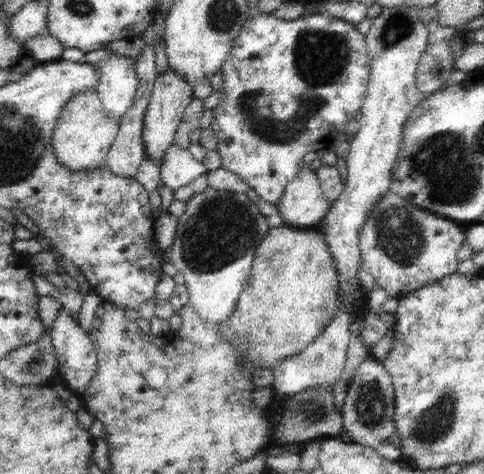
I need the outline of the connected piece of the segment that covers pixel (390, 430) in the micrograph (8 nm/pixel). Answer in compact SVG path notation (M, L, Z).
M368 356L357 367L348 388L348 395L344 401L341 413L343 416L343 428L351 435L352 442L365 447L372 447L379 455L386 446L388 438L396 436L394 425L394 400L395 389L393 381L382 363L378 363L374 357Z

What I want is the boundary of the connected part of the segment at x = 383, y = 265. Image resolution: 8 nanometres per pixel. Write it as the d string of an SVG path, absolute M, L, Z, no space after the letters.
M392 191L386 192L368 213L370 216L358 232L358 247L361 250L363 266L375 278L375 283L386 290L387 298L401 299L410 292L455 272L456 253L463 246L466 224L418 208Z

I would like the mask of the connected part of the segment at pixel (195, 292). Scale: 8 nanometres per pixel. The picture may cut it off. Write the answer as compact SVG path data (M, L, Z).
M209 186L201 193L194 194L187 201L184 214L178 219L176 236L170 246L170 262L178 273L183 274L189 290L188 306L197 312L199 318L216 326L232 315L238 298L253 267L256 247L269 231L266 217L260 213L256 203L243 200L232 193L221 193Z

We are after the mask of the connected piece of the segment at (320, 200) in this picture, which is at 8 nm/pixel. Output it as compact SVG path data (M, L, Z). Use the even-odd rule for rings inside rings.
M304 166L298 176L286 184L282 198L276 202L276 207L287 226L317 229L322 219L328 214L330 207L329 202L324 198L317 171L312 171L309 166Z

